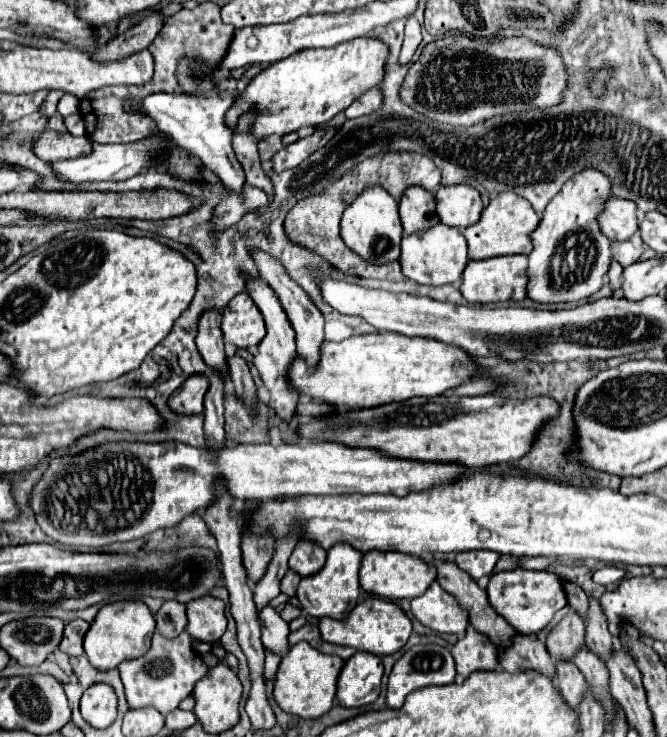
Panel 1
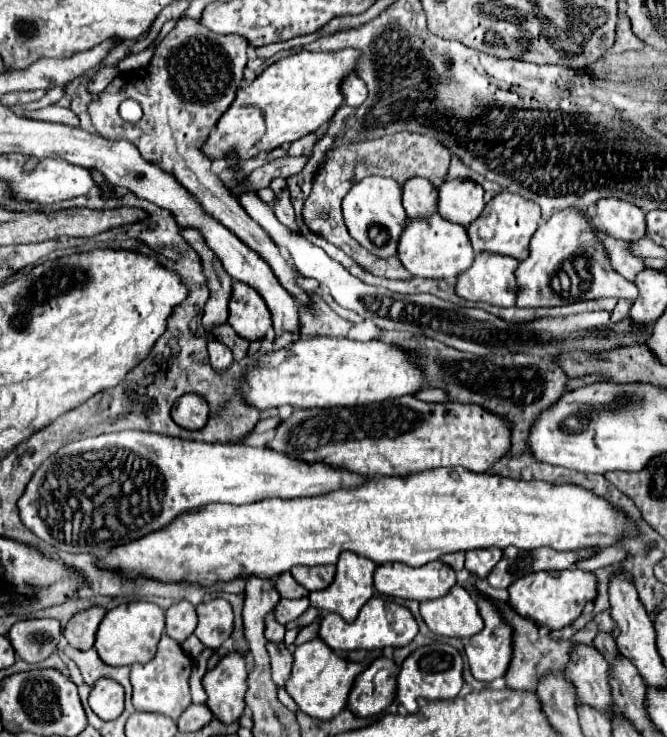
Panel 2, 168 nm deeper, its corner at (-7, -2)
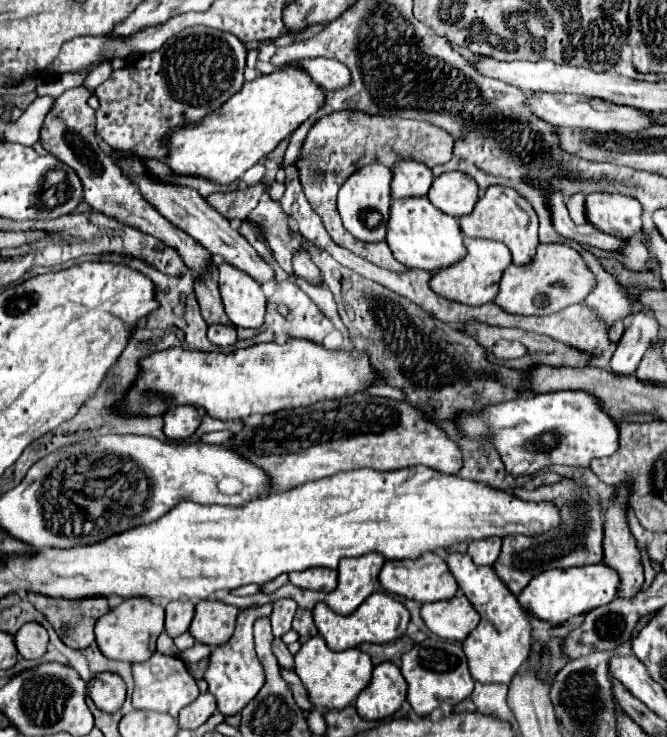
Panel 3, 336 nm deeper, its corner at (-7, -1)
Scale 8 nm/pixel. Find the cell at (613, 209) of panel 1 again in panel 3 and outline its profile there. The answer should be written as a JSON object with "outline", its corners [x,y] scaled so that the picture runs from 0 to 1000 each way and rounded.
{"outline":[[[885,262],[879,267],[879,297],[900,313],[945,324],[963,311],[963,281],[951,267],[930,262]]]}

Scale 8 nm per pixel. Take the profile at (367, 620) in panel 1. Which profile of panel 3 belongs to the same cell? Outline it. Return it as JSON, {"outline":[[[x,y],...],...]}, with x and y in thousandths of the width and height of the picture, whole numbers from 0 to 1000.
{"outline":[[[576,802],[558,805],[558,810],[552,810],[552,815],[546,815],[546,821],[540,821],[540,826],[534,826],[534,832],[528,832],[522,837],[501,832],[486,818],[480,818],[468,826],[468,837],[471,837],[471,848],[477,851],[477,859],[489,867],[489,875],[498,883],[516,883],[516,881],[525,881],[525,878],[537,878],[540,872],[591,870],[591,867],[597,867],[609,859],[609,848],[615,843],[612,826]]]}

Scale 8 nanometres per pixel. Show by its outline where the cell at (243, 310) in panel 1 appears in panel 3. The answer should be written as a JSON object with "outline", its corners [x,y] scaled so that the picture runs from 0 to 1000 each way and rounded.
{"outline":[[[330,357],[327,392],[336,422],[354,444],[393,444],[399,425],[399,403],[390,387],[378,376],[372,376],[372,370],[360,370],[360,365],[342,357]]]}

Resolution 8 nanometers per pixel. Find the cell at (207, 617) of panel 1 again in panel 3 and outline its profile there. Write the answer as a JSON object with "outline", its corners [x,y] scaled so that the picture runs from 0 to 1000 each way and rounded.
{"outline":[[[300,815],[285,848],[285,862],[306,875],[327,878],[348,864],[357,829],[357,824],[330,815]]]}

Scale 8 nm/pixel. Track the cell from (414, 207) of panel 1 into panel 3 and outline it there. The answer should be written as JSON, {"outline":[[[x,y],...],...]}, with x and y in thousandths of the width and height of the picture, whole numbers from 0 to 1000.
{"outline":[[[606,216],[606,218],[594,218],[591,229],[588,229],[588,270],[597,267],[621,267],[621,265],[639,265],[651,237],[642,227],[630,224],[630,218],[618,218],[618,216]]]}

